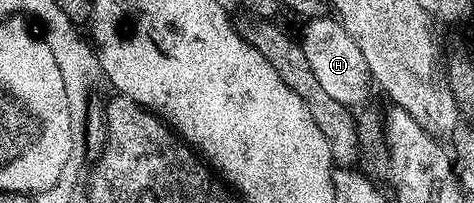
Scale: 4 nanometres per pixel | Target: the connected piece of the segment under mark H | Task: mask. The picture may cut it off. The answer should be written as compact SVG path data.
M334 16L311 18L305 26L306 31L300 34L300 45L304 56L308 56L316 84L328 92L332 100L340 100L340 104L351 108L361 107L367 101L366 93L372 90L372 79L368 64L364 64L364 56L360 48L356 48L352 36L344 32L341 22Z

